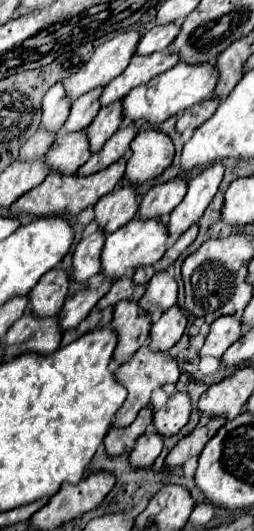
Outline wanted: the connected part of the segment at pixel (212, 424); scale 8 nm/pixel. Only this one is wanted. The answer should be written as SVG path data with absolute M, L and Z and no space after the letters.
M210 417L206 419L206 423L198 425L190 435L182 437L176 447L168 453L166 457L166 465L168 467L178 467L184 465L186 459L200 455L200 451L204 449L204 443L208 443L208 439L212 439L212 435L216 435L216 431L224 425L226 417Z

